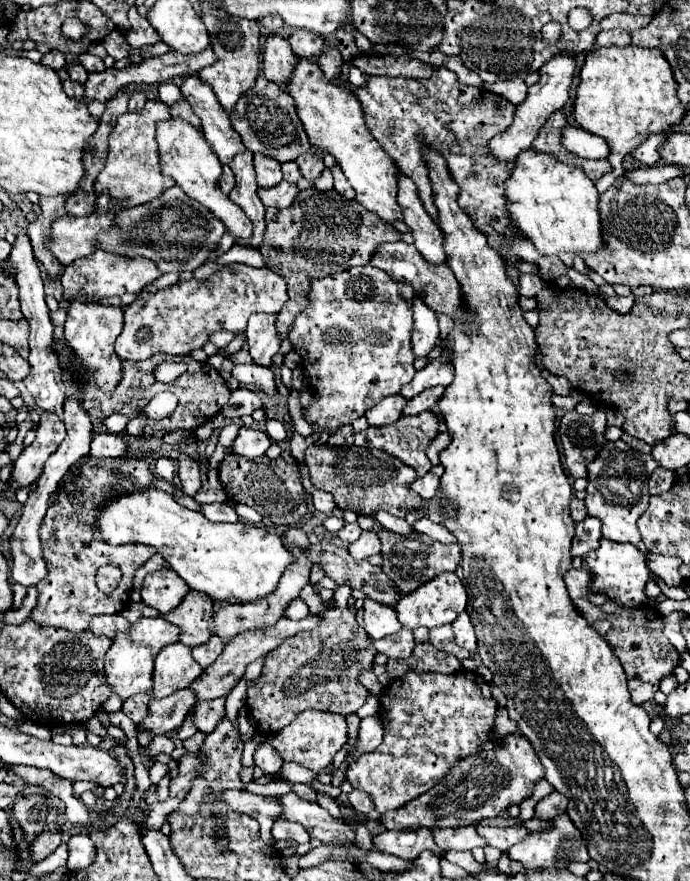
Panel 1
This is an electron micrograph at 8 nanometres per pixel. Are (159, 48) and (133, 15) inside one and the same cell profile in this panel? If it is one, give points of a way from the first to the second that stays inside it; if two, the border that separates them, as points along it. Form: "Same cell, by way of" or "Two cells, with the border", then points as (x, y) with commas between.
Two cells, with the border (145, 59), (143, 59), (142, 55), (143, 47), (154, 45), (161, 40)

